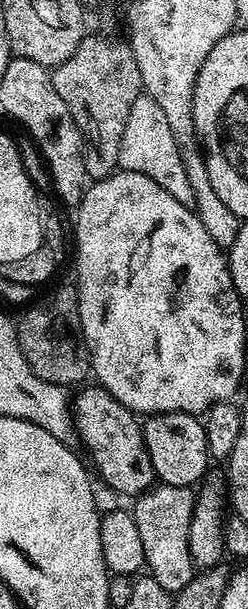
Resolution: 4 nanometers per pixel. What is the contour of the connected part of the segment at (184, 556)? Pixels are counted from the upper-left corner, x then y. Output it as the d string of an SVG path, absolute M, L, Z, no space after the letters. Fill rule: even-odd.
M164 483L151 487L133 500L132 514L144 545L145 570L149 578L171 593L184 589L196 573L192 553L188 553L188 525L192 525L195 498L191 488Z

